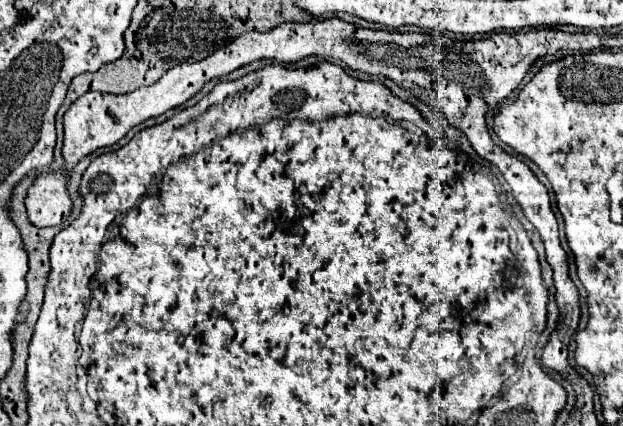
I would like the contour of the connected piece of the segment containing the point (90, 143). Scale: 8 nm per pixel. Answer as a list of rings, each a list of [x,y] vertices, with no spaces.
[[[328,18],[322,22],[306,22],[306,24],[280,24],[268,32],[244,32],[234,38],[228,46],[216,50],[212,56],[200,62],[184,62],[170,68],[156,84],[138,88],[124,96],[86,92],[80,96],[70,110],[64,114],[64,146],[62,158],[64,168],[60,172],[42,172],[32,182],[32,188],[26,192],[26,212],[30,224],[38,228],[64,224],[72,212],[72,198],[68,194],[68,172],[88,154],[98,150],[100,146],[112,146],[126,132],[142,124],[148,118],[156,118],[192,98],[208,80],[222,78],[232,70],[250,64],[254,60],[276,60],[276,62],[298,62],[306,56],[322,56],[322,58],[338,58],[348,68],[384,76],[394,80],[400,88],[410,90],[422,102],[436,102],[440,110],[444,110],[450,126],[460,128],[478,156],[492,162],[500,168],[506,182],[512,186],[514,198],[520,202],[526,218],[540,232],[548,264],[554,270],[556,284],[556,302],[562,312],[556,330],[552,332],[548,344],[544,346],[542,362],[546,368],[558,370],[564,378],[568,378],[576,390],[576,406],[588,406],[588,396],[594,396],[590,384],[580,372],[568,362],[568,346],[572,334],[578,330],[580,322],[580,294],[574,282],[568,276],[568,256],[558,240],[558,224],[556,216],[550,208],[550,198],[546,186],[534,176],[534,172],[518,158],[508,156],[488,134],[486,128],[486,112],[494,110],[498,102],[510,96],[530,66],[548,54],[556,54],[558,50],[598,50],[606,48],[606,36],[598,34],[566,34],[560,30],[530,30],[518,34],[492,34],[484,40],[454,40],[444,34],[418,34],[418,32],[382,32],[382,30],[366,30],[338,18]]]

